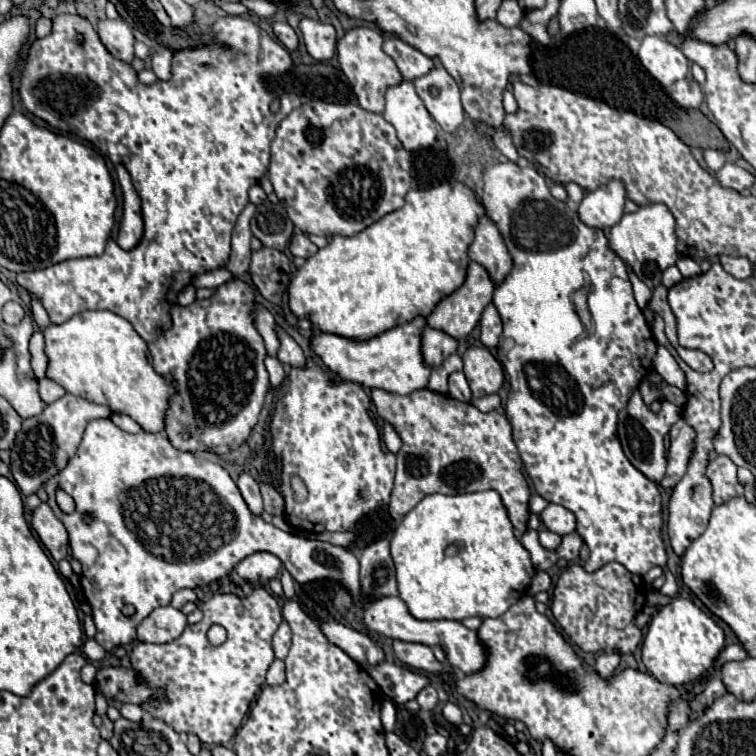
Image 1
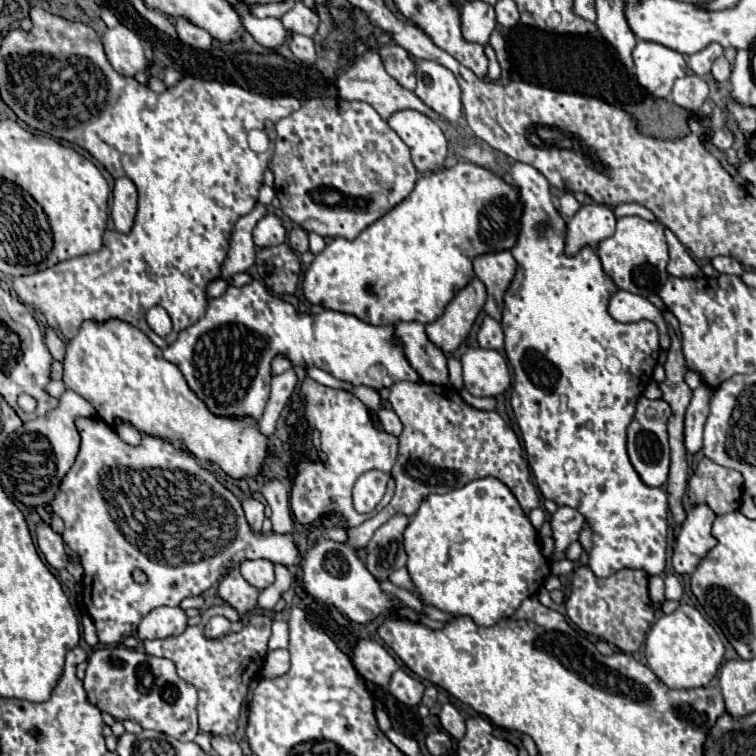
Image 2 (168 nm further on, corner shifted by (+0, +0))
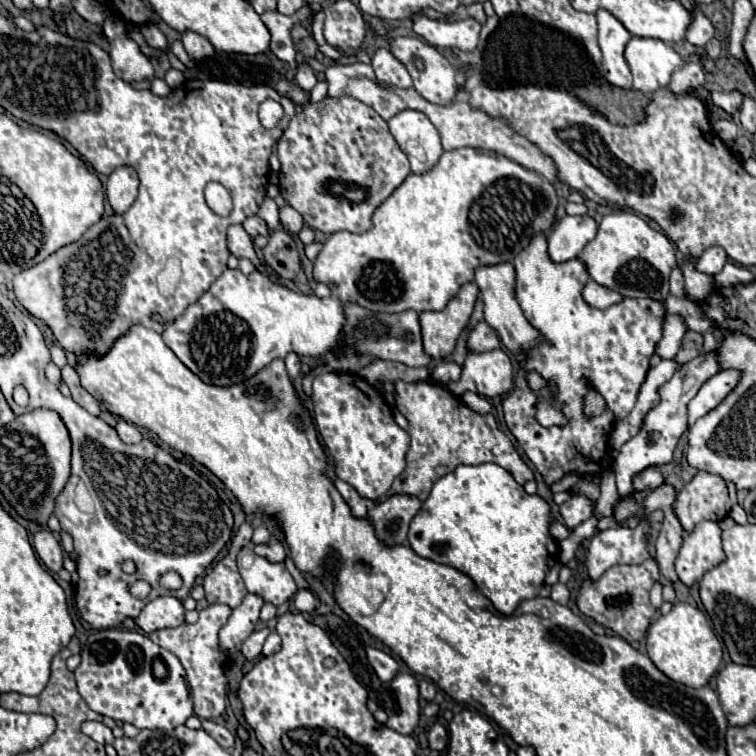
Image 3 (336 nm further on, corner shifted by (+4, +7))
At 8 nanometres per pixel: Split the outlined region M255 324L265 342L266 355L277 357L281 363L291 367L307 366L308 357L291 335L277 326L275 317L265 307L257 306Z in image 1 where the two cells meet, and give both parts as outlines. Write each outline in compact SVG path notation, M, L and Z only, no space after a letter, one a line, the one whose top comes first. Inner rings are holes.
M257 306L255 324L265 342L265 348L267 348L266 355L276 358L280 341L275 317L265 307Z
M277 326L280 347L277 353L277 358L283 364L289 364L295 368L305 368L307 366L308 357L305 356L298 343L287 334L285 330Z

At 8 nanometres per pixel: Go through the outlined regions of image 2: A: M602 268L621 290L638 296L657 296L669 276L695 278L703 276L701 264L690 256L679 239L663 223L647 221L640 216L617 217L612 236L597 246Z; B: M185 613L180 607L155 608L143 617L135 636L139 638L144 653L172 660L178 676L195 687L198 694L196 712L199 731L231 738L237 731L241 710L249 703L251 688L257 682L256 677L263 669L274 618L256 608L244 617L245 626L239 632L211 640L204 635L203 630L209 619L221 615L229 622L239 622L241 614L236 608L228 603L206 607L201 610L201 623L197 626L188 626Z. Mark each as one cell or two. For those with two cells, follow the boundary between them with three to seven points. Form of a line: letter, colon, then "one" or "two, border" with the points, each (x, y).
A: two, border (665, 228), (664, 235), (669, 256), (665, 269), (670, 275)
B: two, border (188, 627), (179, 635), (145, 639), (140, 642)

